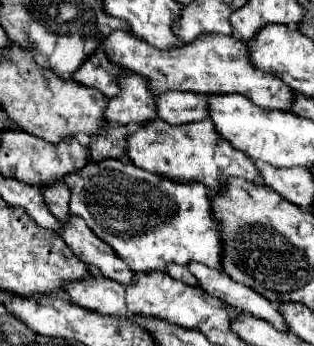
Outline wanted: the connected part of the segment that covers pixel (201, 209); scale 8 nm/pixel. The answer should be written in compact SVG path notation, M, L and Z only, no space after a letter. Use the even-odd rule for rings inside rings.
M119 158L87 162L81 170L67 174L63 180L71 190L71 214L81 216L93 234L109 244L131 270L153 272L165 270L169 262L183 266L189 262L187 268L197 278L201 290L287 330L287 324L279 318L279 312L269 300L219 270L219 232L211 214L209 190L203 184L171 182L169 178L151 174Z

